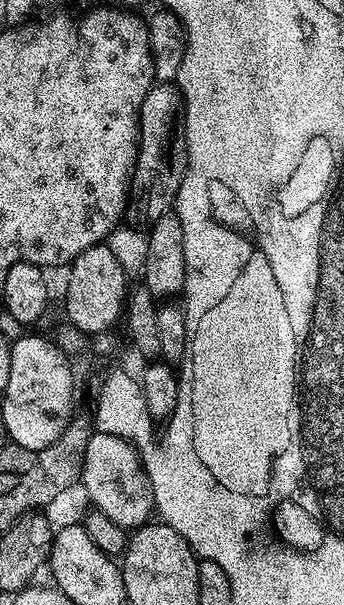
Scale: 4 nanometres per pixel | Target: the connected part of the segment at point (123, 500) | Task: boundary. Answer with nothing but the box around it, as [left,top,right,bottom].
[82,431,153,530]

